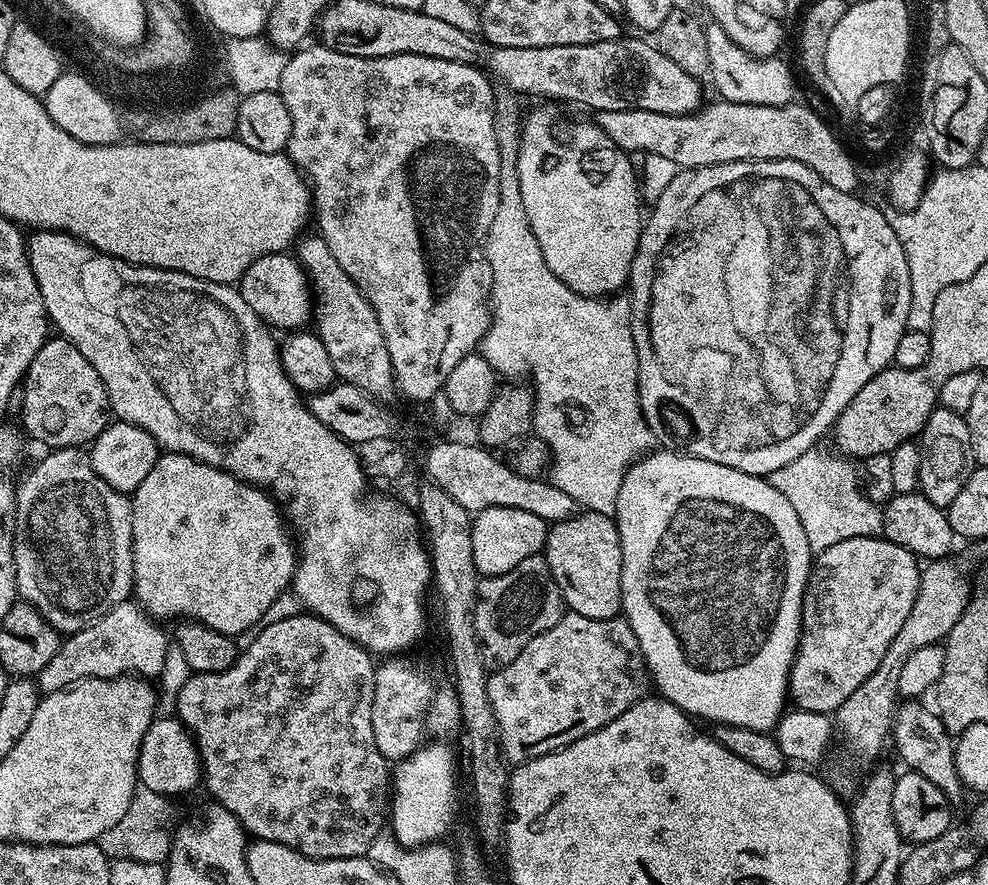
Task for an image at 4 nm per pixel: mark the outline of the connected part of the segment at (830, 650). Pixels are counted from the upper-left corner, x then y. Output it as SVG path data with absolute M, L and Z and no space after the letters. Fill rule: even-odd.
M880 536L846 538L846 542L834 542L834 546L815 553L812 573L808 575L808 588L804 591L804 605L800 619L800 645L796 647L796 660L792 664L792 673L788 675L788 695L791 703L799 711L835 714L838 706L842 706L842 702L846 702L846 698L850 698L850 694L854 694L854 690L858 690L858 686L862 686L862 682L866 682L866 678L870 678L870 674L874 674L874 670L878 670L878 662L882 662L886 650L890 650L890 642L894 642L898 630L902 630L902 625L905 624L910 609L914 607L914 598L918 598L921 571L921 561L910 550Z

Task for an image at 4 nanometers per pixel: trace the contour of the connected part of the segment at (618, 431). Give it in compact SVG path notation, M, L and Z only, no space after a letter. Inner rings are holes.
M501 143L498 214L494 214L494 222L484 239L484 253L492 271L490 322L496 326L492 336L485 334L488 348L512 348L516 352L514 373L532 372L536 397L534 432L546 442L550 453L550 483L558 486L558 490L566 490L581 509L615 517L622 478L628 467L653 447L654 436L640 412L640 371L632 333L632 301L624 294L607 298L578 294L546 266L538 238L530 230L526 206L522 206L516 165L519 153L515 143Z

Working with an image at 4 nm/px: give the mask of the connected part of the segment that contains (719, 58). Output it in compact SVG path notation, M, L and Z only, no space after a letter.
M714 22L704 29L706 34L706 47L710 53L710 66L708 76L716 87L716 96L722 100L749 104L750 106L782 106L793 103L796 84L792 81L792 72L788 64L776 56L752 56L732 43L730 34L722 30Z

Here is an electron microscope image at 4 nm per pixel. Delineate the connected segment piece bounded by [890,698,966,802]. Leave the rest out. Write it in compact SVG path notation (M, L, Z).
M908 698L897 707L892 722L890 733L891 743L896 743L896 752L904 763L905 769L922 774L946 794L946 798L953 802L959 802L966 795L964 783L958 778L958 772L954 766L954 754L956 745L953 733L942 726L940 717L936 715L931 707L928 708L916 698Z

